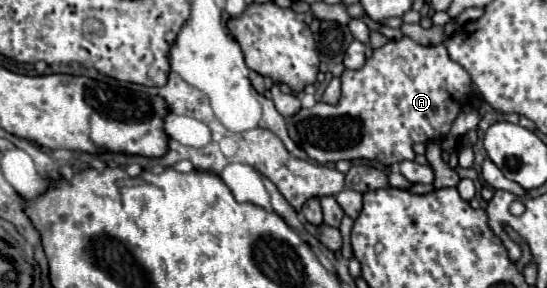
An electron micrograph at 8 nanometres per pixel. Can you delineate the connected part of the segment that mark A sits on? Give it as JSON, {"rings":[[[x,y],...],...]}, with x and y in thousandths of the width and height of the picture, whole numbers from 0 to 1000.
{"rings":[[[737,128],[733,142],[707,142],[700,163],[686,170],[660,240],[631,240],[623,288],[627,330],[616,365],[580,351],[569,378],[547,378],[525,413],[528,476],[580,566],[675,552],[722,573],[740,552],[759,552],[755,497],[781,497],[814,476],[846,365],[861,344],[861,267],[821,198],[817,170],[810,156],[766,156],[748,128]]]}

